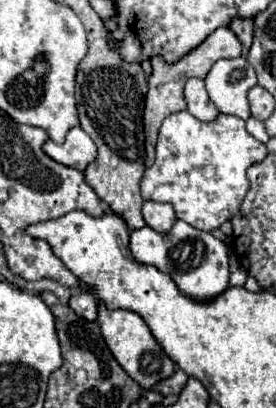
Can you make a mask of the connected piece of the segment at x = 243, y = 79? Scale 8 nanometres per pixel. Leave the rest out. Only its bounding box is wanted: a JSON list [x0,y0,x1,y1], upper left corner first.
[205,58,257,120]

